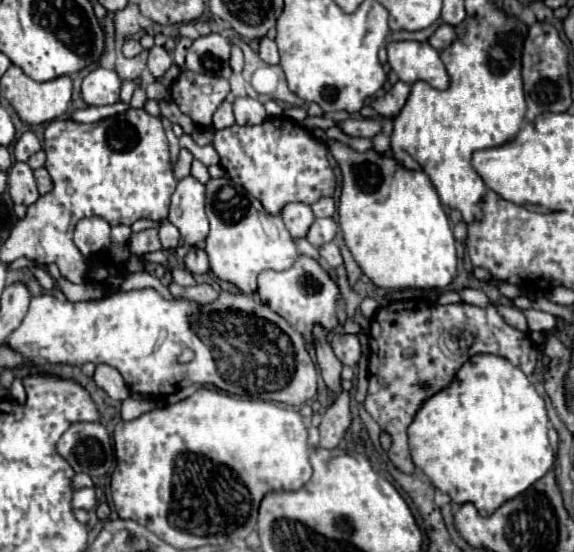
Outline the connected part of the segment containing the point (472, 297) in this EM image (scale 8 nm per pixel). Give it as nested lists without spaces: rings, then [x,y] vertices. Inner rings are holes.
[[[466,288],[460,291],[459,295],[464,302],[481,308],[486,308],[487,304],[490,303],[489,298],[481,290]]]

